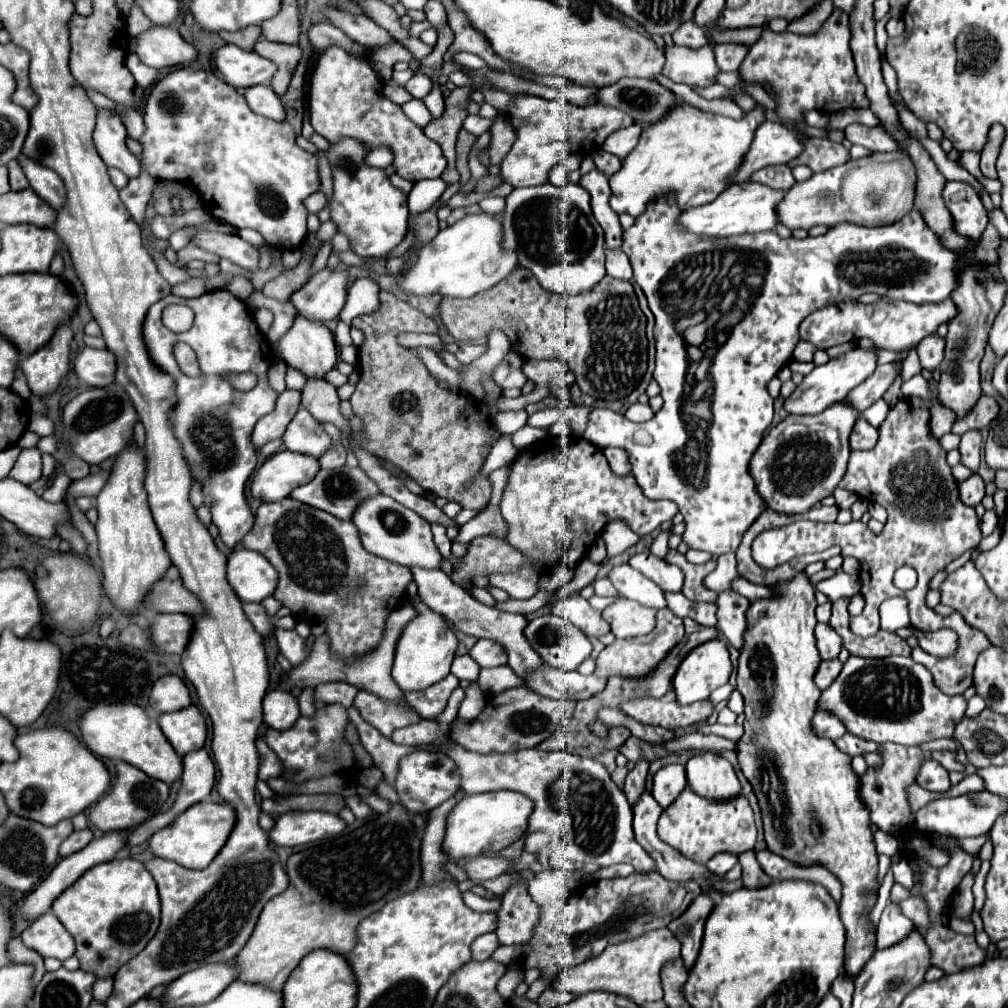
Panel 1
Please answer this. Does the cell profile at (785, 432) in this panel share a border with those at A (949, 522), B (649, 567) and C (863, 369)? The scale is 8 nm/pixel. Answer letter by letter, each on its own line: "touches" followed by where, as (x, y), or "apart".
A: touches (846, 467)
B: apart
C: touches (815, 414)

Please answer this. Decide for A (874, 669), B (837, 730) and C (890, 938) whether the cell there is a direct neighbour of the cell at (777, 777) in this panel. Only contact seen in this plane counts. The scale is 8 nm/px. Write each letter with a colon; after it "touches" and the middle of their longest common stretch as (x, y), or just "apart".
A: touches (817, 701)
B: touches (815, 733)
C: touches (875, 939)

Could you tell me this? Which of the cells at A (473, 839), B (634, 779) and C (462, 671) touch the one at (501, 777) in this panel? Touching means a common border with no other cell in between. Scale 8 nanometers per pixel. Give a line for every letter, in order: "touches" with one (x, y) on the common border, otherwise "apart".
A: touches (509, 790)
B: touches (626, 797)
C: apart

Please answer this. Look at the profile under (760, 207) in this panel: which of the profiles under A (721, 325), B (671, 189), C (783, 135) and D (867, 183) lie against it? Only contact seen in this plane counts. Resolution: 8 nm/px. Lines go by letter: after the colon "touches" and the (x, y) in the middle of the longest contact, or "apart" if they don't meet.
A: touches (723, 237)
B: touches (707, 202)
C: touches (740, 182)
D: touches (775, 208)

